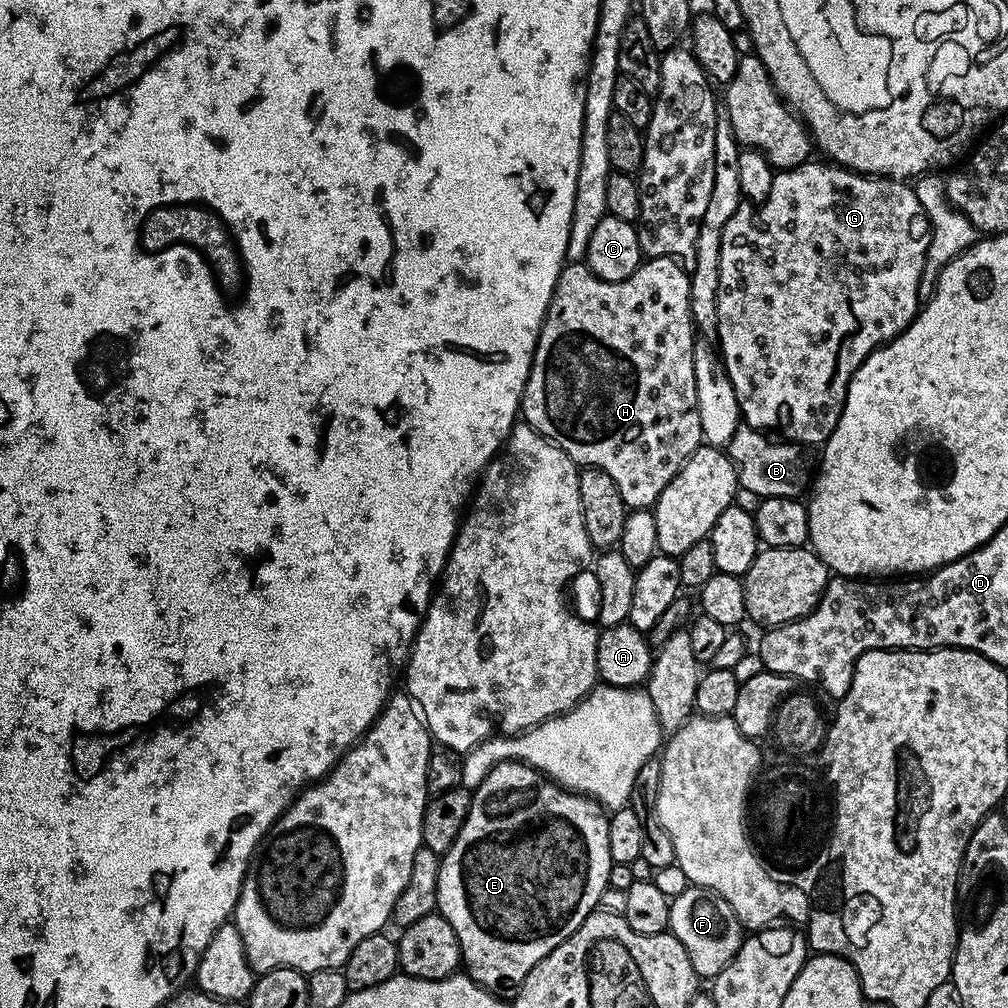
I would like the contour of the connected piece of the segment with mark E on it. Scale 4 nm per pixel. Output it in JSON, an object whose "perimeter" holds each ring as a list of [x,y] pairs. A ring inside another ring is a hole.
{"perimeter":[[[504,760],[498,766],[494,766],[490,774],[486,774],[484,781],[472,792],[470,814],[466,814],[466,822],[458,838],[454,838],[454,846],[450,846],[450,850],[443,853],[436,899],[440,915],[446,918],[446,922],[450,922],[450,926],[454,926],[454,934],[460,943],[463,971],[474,983],[485,988],[490,994],[499,996],[505,1002],[511,1001],[512,997],[518,994],[522,982],[526,982],[526,974],[530,974],[530,970],[538,966],[538,962],[542,962],[542,958],[546,958],[550,950],[566,942],[566,938],[570,938],[570,934],[574,934],[574,930],[582,926],[582,922],[591,912],[597,911],[599,904],[596,903],[603,898],[604,892],[609,891],[608,879],[613,865],[610,858],[608,818],[609,813],[604,805],[597,804],[592,797],[582,796],[578,792],[570,792],[558,784],[553,784],[539,770],[517,760]]]}

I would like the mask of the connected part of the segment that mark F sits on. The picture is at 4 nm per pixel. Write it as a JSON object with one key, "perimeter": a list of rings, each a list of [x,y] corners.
{"perimeter":[[[689,886],[682,894],[671,897],[668,909],[670,918],[668,928],[673,936],[686,946],[686,954],[690,954],[690,962],[694,966],[697,977],[715,978],[738,954],[740,943],[746,932],[740,919],[734,914],[730,902],[708,888]]]}

